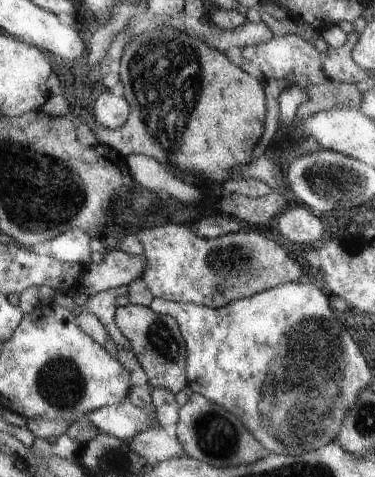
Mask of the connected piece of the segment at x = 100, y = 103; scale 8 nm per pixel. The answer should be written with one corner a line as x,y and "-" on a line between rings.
107,90
95,98
91,116
95,118
95,124
103,130
119,130
127,122
129,110
131,108
125,98
117,98

